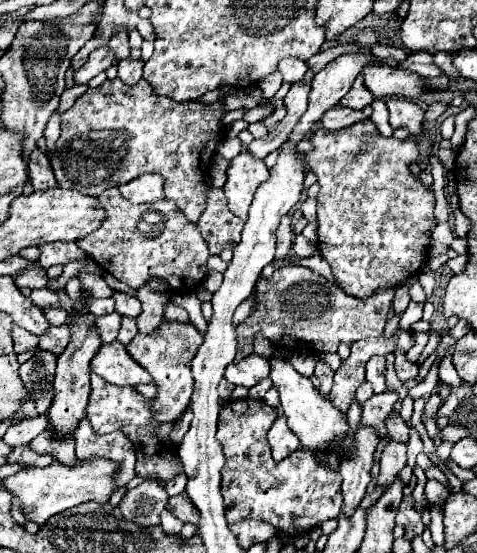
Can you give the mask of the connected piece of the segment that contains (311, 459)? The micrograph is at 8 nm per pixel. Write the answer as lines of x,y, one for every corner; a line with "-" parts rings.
229,400
221,408
217,440
223,446
225,466
221,472
221,494
225,498
227,522
247,518
271,522
281,534
301,536
325,520
337,518
343,496
339,492
339,472
323,468
311,450
297,450
281,462
273,462
267,432
277,412
263,400

